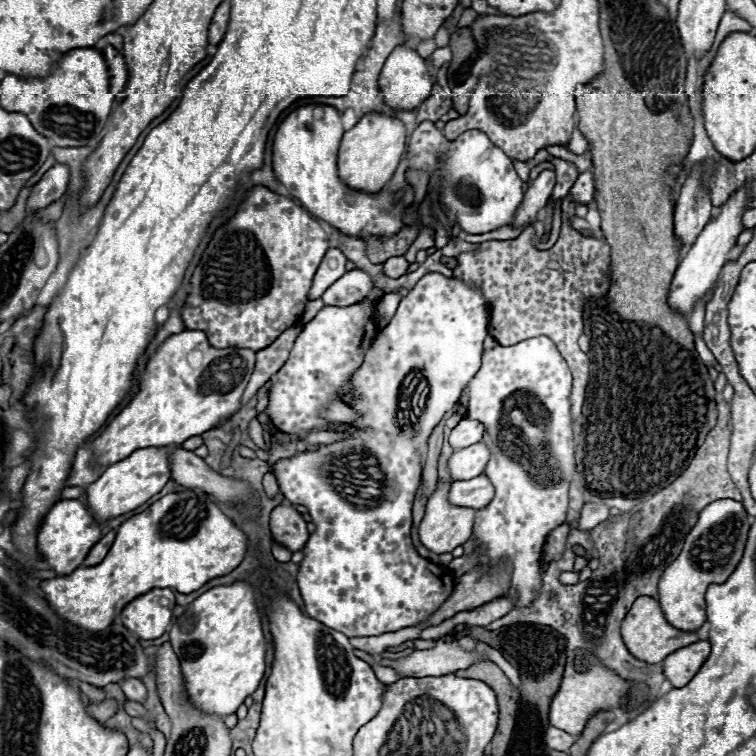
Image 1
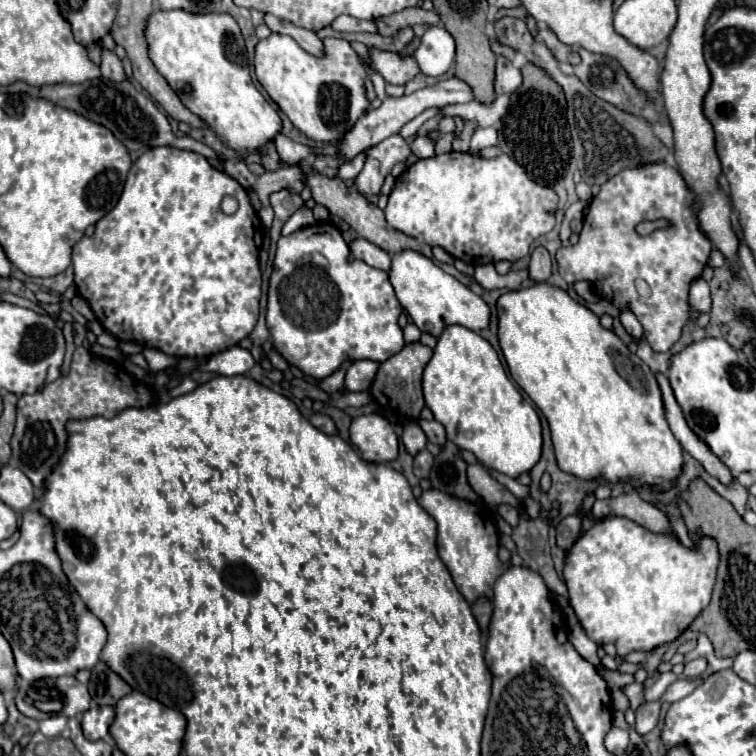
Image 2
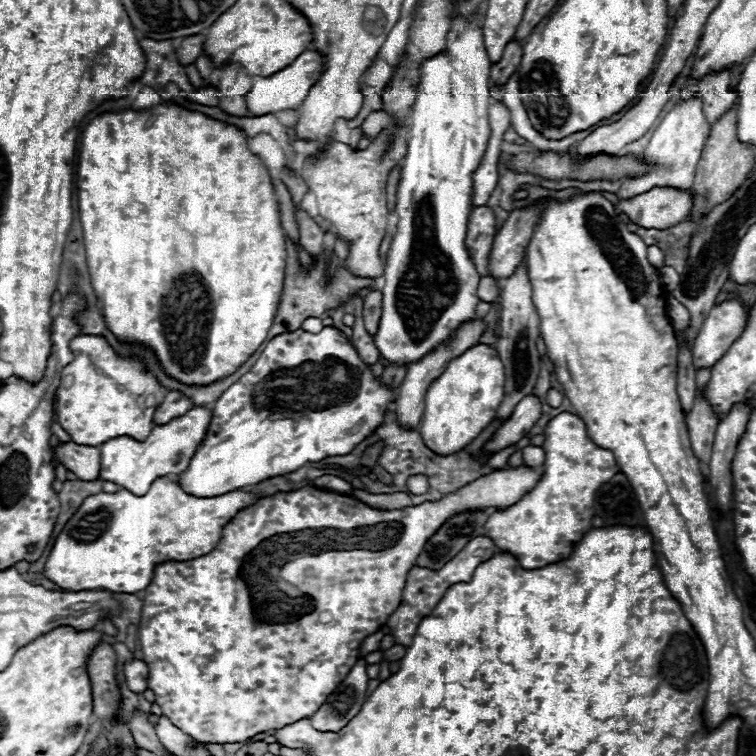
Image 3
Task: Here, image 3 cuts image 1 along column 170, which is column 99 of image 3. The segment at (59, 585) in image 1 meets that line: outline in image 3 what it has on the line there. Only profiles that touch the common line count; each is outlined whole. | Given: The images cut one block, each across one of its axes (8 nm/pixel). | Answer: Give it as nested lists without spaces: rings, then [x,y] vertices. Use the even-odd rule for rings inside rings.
[[[168,476],[158,478],[144,496],[136,496],[126,488],[114,494],[88,496],[58,534],[44,574],[64,590],[134,594],[152,582],[158,564],[166,560],[192,560],[214,550],[224,526],[258,498],[242,488],[222,496],[198,498],[184,492],[180,482]]]

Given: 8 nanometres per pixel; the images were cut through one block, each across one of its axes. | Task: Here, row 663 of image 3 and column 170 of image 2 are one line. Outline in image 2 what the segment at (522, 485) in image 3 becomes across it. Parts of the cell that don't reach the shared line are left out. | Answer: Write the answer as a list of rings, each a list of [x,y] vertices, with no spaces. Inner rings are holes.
[[[156,146],[146,150],[130,168],[130,174],[126,178],[124,190],[120,194],[118,204],[100,220],[96,222],[96,230],[92,236],[84,236],[76,246],[72,248],[72,266],[74,266],[74,284],[78,294],[90,304],[96,320],[102,324],[106,332],[110,332],[114,338],[124,340],[124,342],[136,342],[144,348],[156,348],[162,350],[164,354],[172,354],[176,358],[208,358],[212,354],[218,354],[222,350],[234,348],[242,338],[248,338],[250,332],[256,326],[258,312],[260,312],[260,294],[262,294],[262,274],[258,268],[258,252],[262,248],[264,240],[264,224],[258,218],[256,210],[250,204],[248,192],[226,172],[214,168],[204,156],[190,152],[190,150],[180,150],[174,146]],[[224,196],[234,196],[240,204],[238,212],[228,216],[220,210],[220,200]]]

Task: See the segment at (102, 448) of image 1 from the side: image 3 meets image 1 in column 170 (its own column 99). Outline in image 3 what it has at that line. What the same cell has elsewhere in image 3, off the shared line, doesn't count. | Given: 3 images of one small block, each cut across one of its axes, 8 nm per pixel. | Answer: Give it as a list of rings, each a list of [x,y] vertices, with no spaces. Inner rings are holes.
[[[82,334],[70,342],[74,360],[62,370],[62,380],[56,390],[56,414],[60,426],[72,436],[76,444],[100,446],[118,436],[132,436],[136,440],[146,440],[154,428],[154,410],[162,404],[162,398],[170,392],[158,380],[158,376],[146,366],[140,354],[128,352],[128,356],[118,354],[102,336]]]

